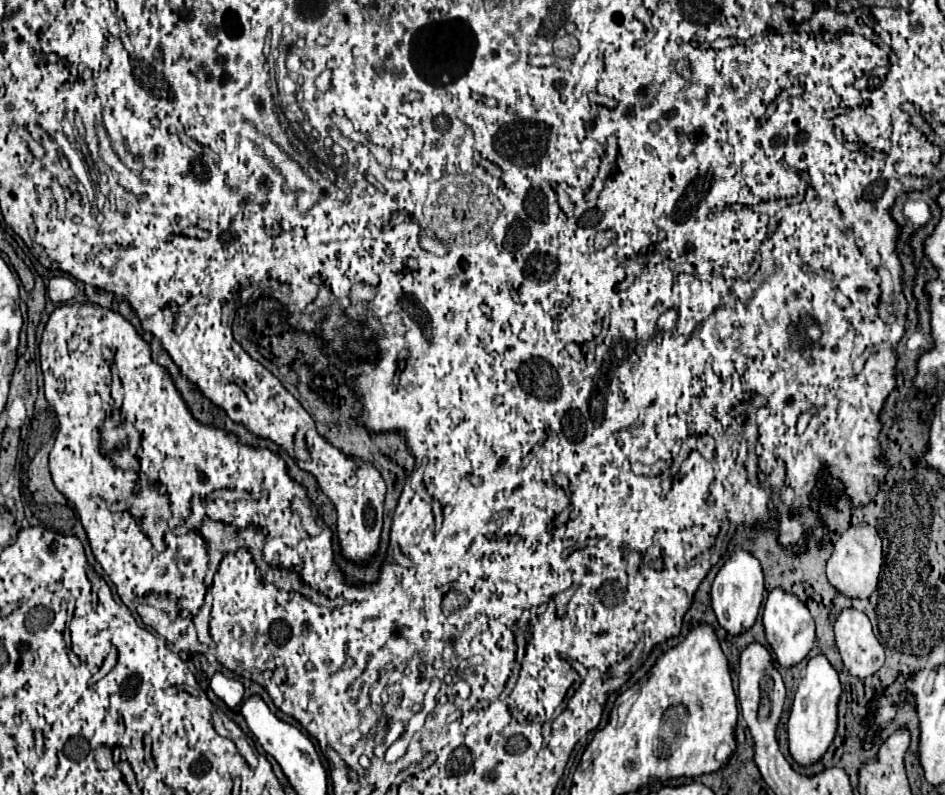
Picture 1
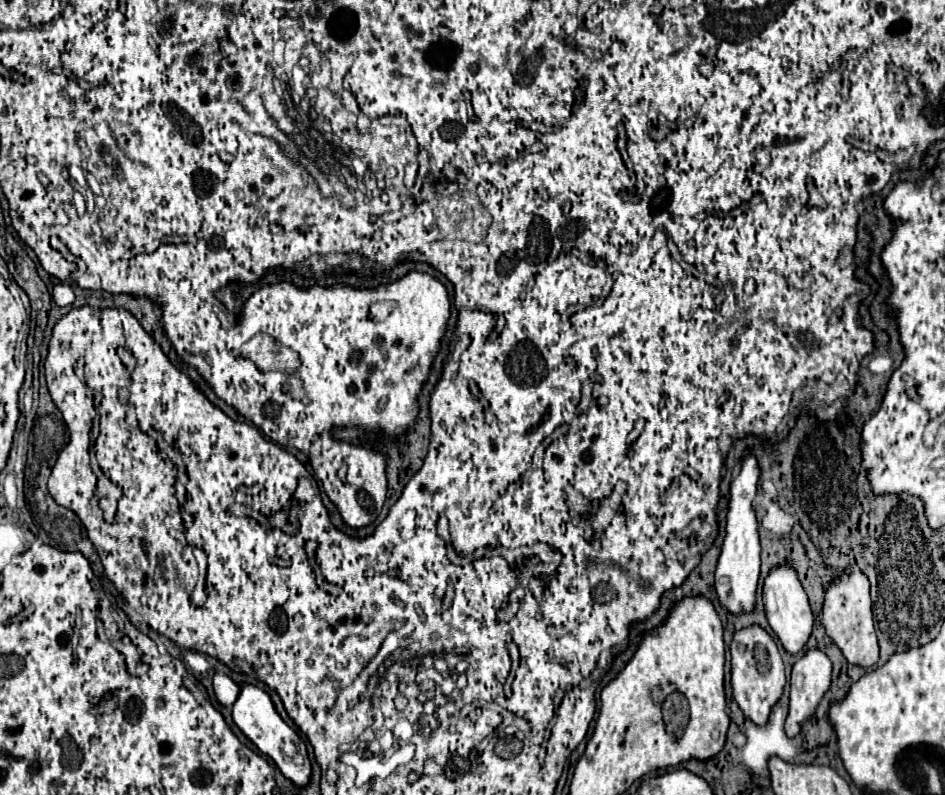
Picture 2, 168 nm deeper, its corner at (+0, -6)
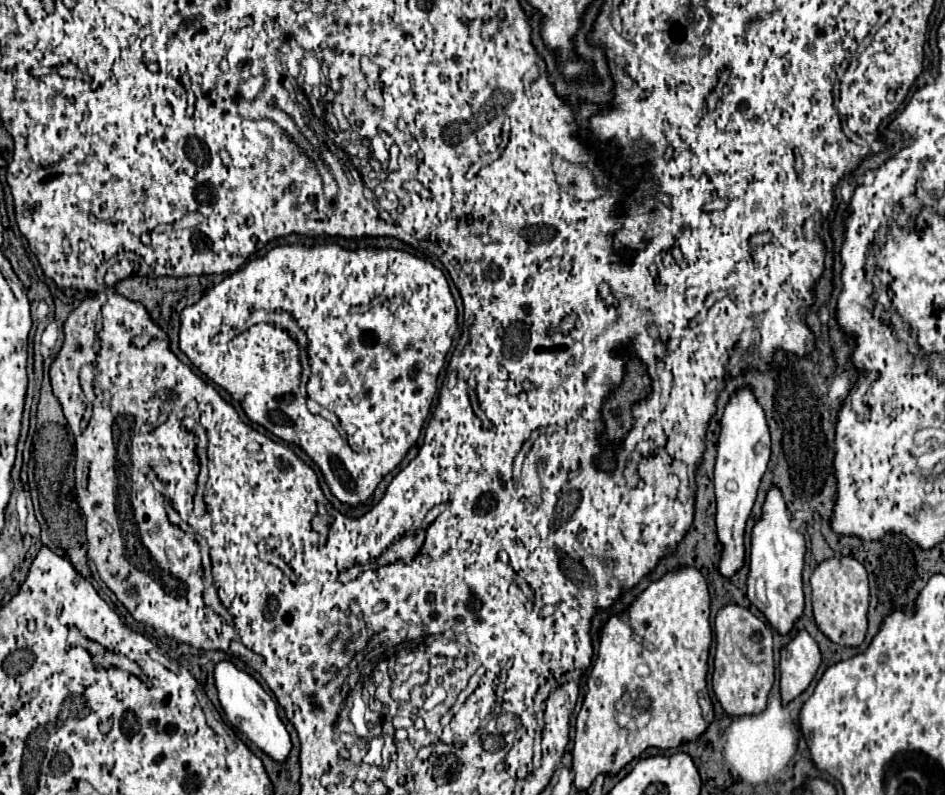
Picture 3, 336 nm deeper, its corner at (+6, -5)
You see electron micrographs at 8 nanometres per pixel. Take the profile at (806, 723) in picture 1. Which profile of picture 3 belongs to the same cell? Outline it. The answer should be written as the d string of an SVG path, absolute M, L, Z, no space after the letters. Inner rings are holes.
M798 631L788 645L780 649L780 693L782 703L798 697L814 679L820 667L820 651L808 631Z

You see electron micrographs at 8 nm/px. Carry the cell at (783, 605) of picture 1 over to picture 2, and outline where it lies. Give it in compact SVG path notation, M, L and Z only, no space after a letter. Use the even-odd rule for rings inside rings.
M788 562L768 574L768 578L764 580L762 598L764 598L768 622L770 622L772 630L774 630L774 634L776 634L776 638L780 640L780 644L784 646L784 650L788 654L796 656L806 646L806 642L810 638L814 616L812 616L806 592L804 592L804 588L802 588L796 572L792 570L792 566Z

